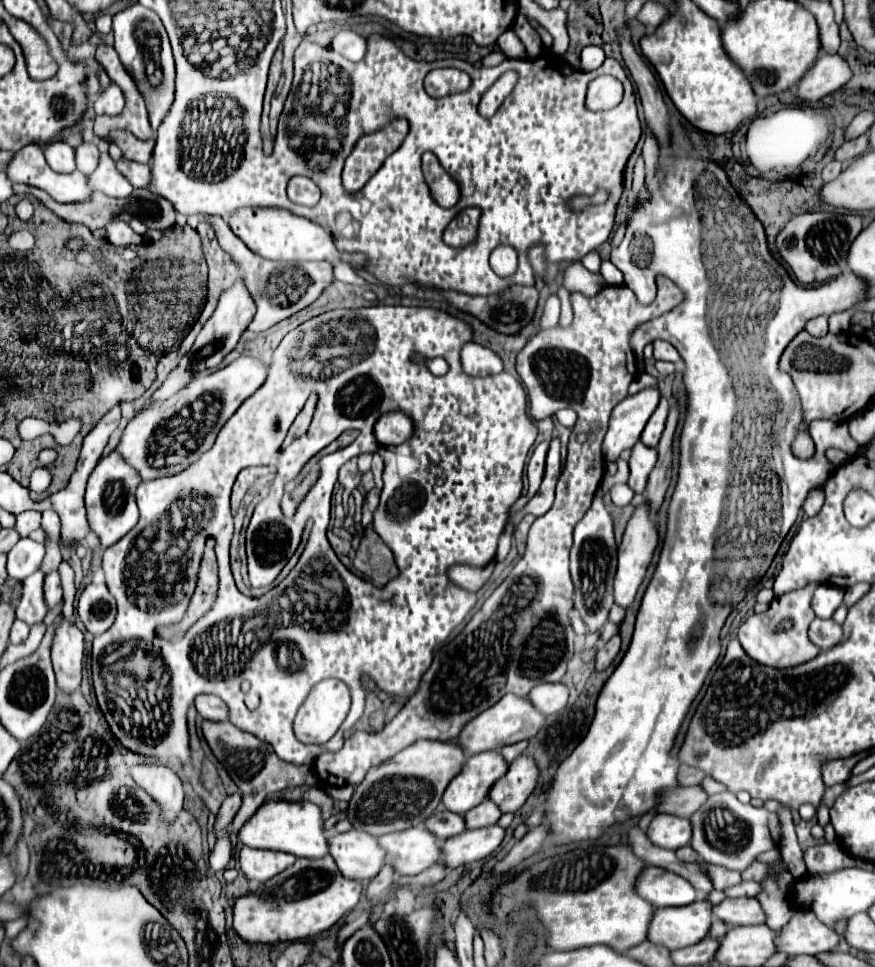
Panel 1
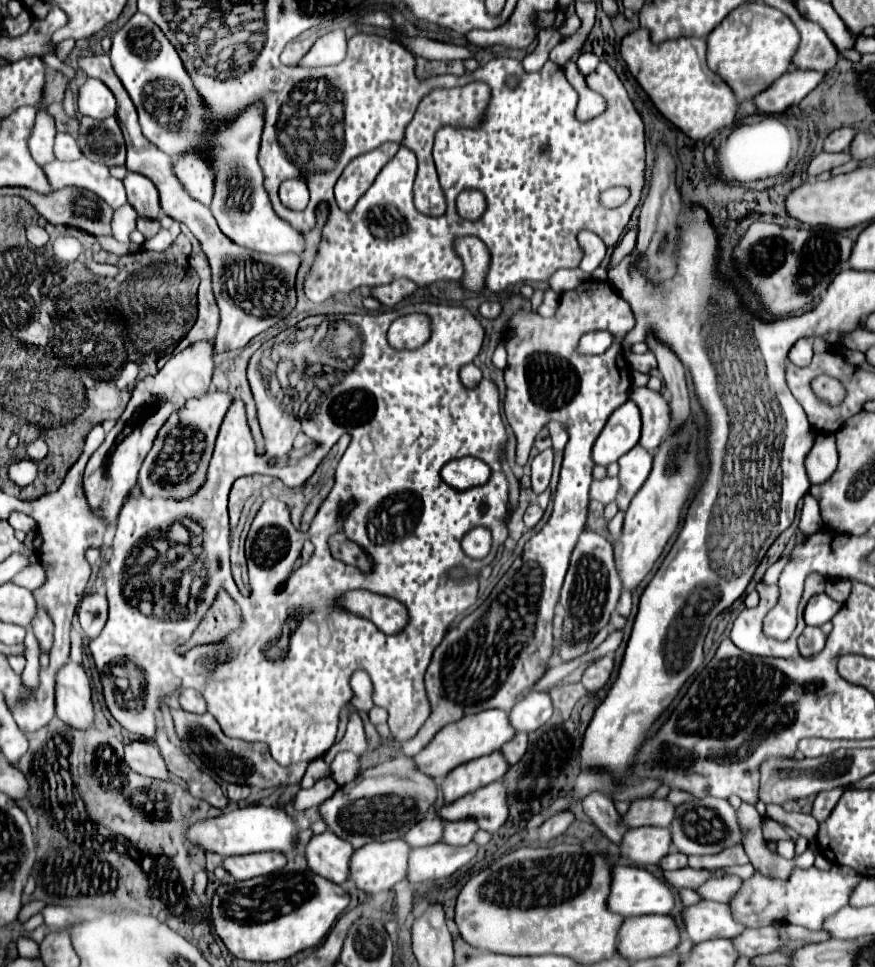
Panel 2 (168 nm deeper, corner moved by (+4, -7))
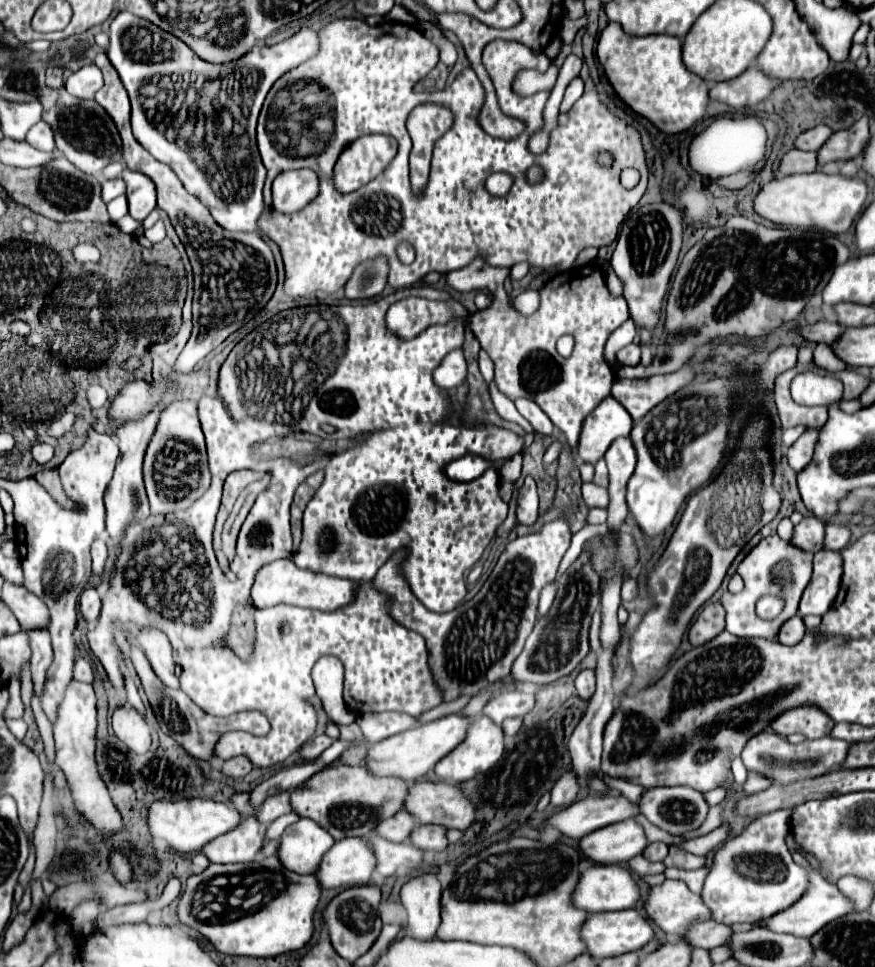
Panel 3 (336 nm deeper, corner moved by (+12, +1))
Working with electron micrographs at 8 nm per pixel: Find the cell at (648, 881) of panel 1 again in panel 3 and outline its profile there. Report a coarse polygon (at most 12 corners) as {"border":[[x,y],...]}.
{"border":[[619,864],[581,872],[575,908],[589,914],[633,908],[639,888]]}

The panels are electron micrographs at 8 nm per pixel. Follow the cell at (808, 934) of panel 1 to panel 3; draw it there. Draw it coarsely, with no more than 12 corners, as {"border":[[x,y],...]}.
{"border":[[701,920],[687,928],[693,948],[723,946],[729,926],[715,920]]}

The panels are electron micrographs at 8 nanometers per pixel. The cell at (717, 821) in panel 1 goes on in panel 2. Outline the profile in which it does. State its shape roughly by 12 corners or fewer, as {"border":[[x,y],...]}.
{"border":[[725,798],[677,806],[673,844],[687,856],[713,856],[743,844]]}

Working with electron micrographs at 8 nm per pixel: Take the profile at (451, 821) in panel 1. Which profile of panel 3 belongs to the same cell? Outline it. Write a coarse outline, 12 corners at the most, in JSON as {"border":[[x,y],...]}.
{"border":[[403,810],[375,832],[389,842],[407,842],[417,820]]}

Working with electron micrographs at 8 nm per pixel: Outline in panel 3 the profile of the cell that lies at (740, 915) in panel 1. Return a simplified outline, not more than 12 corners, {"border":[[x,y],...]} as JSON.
{"border":[[683,880],[653,886],[643,908],[671,936],[711,918]]}

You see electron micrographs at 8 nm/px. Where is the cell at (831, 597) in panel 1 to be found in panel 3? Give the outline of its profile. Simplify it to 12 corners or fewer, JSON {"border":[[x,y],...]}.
{"border":[[815,554],[799,614],[823,616],[841,584],[843,558]]}

